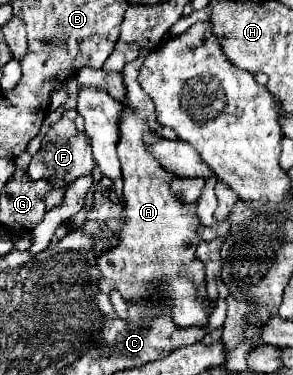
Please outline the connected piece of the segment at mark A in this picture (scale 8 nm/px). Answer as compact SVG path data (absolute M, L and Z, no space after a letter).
M149 51L141 53L139 59L131 61L123 69L129 109L123 109L121 113L121 123L119 123L121 139L117 145L117 153L121 159L121 169L125 179L125 189L123 189L125 225L121 229L119 245L109 253L103 253L97 261L99 269L97 287L103 293L117 289L127 301L131 301L135 295L147 295L159 291L167 297L167 303L171 305L173 311L173 321L179 327L205 325L207 309L203 297L199 297L205 291L205 267L201 265L201 261L195 259L195 249L199 245L197 227L201 225L195 215L197 205L195 203L185 205L175 199L175 193L169 189L169 181L175 175L167 173L159 165L159 161L151 157L151 153L143 143L143 133L157 131L159 127L153 111L153 101L137 83L139 67L147 53Z

